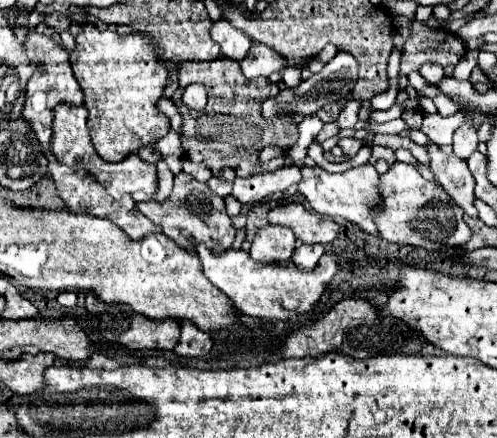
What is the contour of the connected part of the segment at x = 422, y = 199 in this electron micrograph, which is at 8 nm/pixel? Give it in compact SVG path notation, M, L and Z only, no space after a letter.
M396 163L388 173L380 175L384 209L374 213L380 235L390 243L422 247L426 251L442 251L462 247L470 241L470 227L464 221L462 207L456 205L442 185L426 181L412 165Z

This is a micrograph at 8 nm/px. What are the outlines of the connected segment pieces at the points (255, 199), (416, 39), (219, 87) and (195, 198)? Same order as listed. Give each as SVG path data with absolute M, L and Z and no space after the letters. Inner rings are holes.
M282 167L274 173L262 173L248 179L236 177L232 195L240 205L258 205L264 197L286 191L290 185L300 181L300 169L298 167Z
M412 19L410 37L404 37L402 47L402 67L400 71L418 71L422 63L436 63L442 67L454 67L466 53L464 43L450 31L432 29L426 21Z
M224 57L214 59L214 61L180 61L174 67L178 73L180 91L188 83L196 83L196 81L202 83L208 91L208 105L204 107L204 111L186 109L178 97L176 97L176 105L184 119L182 131L192 131L194 137L208 141L208 149L212 145L212 155L210 155L210 151L204 151L202 161L206 161L206 165L212 165L214 173L218 173L222 167L236 169L238 161L246 159L250 149L260 149L262 143L282 145L288 149L296 141L296 137L298 137L296 131L280 131L280 123L288 121L288 119L262 119L262 115L260 115L258 105L268 97L276 97L276 93L280 91L268 79L264 79L264 77L246 79L240 71L240 65L234 61L228 61Z
M178 173L174 177L174 191L164 203L144 201L138 203L138 211L146 215L150 221L158 223L166 237L170 237L178 247L188 251L194 251L194 245L204 243L210 245L214 253L220 253L222 249L232 247L232 241L236 237L236 229L226 213L224 199L214 195L206 183L200 183L186 173Z

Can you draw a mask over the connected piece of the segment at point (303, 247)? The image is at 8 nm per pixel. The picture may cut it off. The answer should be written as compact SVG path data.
M298 243L296 251L294 251L294 265L302 271L310 271L318 265L320 257L326 253L326 249L322 245L306 245L306 243Z

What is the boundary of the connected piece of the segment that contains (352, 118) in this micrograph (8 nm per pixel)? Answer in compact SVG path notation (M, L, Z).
M350 99L350 101L344 105L340 117L336 119L336 127L338 127L338 129L354 127L354 125L358 123L358 111L360 111L360 103L354 101L354 99Z

